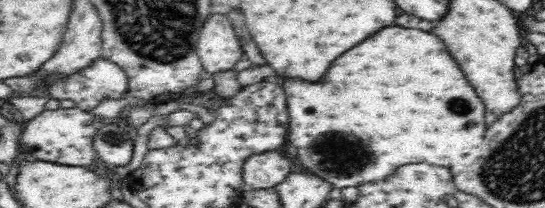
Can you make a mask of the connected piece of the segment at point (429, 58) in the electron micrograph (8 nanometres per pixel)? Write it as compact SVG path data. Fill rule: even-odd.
M389 26L375 36L367 38L353 50L345 52L337 62L333 62L329 74L317 84L305 84L305 82L282 82L287 107L287 143L297 149L296 157L300 166L309 172L329 183L332 188L349 188L355 186L359 188L369 180L379 180L383 176L373 176L373 178L363 178L361 174L355 176L335 176L335 172L321 172L317 170L317 160L309 160L313 146L317 144L317 138L327 136L337 130L347 130L349 124L369 124L369 132L373 134L383 134L385 140L385 164L391 168L401 168L405 164L431 164L431 166L443 166L451 168L453 162L463 158L465 154L475 150L483 141L486 134L484 124L485 109L481 99L475 96L471 86L467 84L465 76L461 74L457 62L451 58L447 52L445 44L441 38L421 32L421 30L411 30L411 28L401 28L401 26Z

